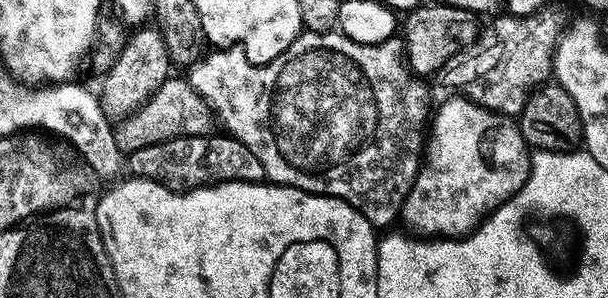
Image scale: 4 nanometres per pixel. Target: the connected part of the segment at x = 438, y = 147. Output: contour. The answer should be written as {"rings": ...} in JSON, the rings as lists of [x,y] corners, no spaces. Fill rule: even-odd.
{"rings":[[[462,95],[452,97],[436,112],[434,109],[419,173],[415,175],[409,194],[403,199],[401,224],[408,228],[404,228],[408,233],[419,238],[462,238],[471,235],[510,196],[517,195],[523,189],[523,183],[531,173],[532,153],[514,119],[491,112]]]}

